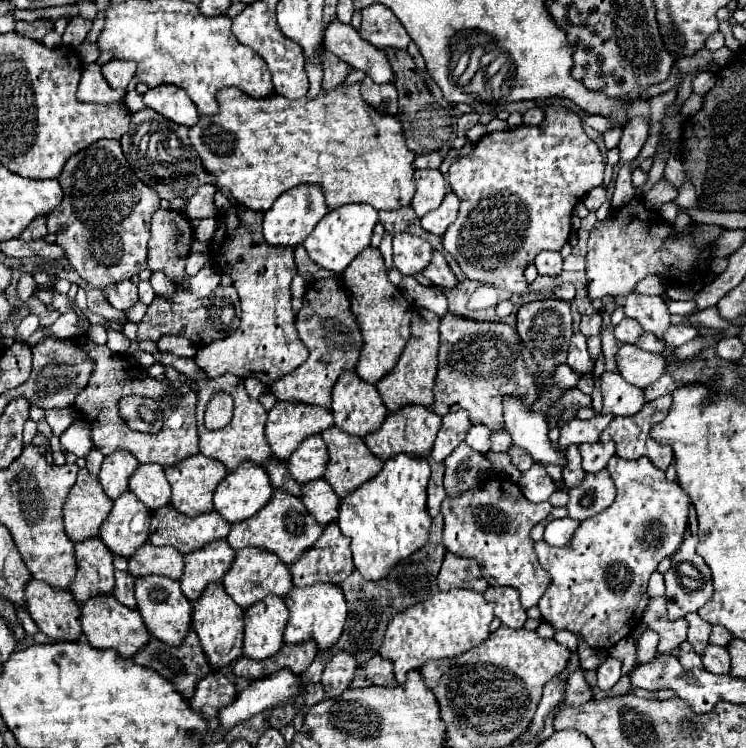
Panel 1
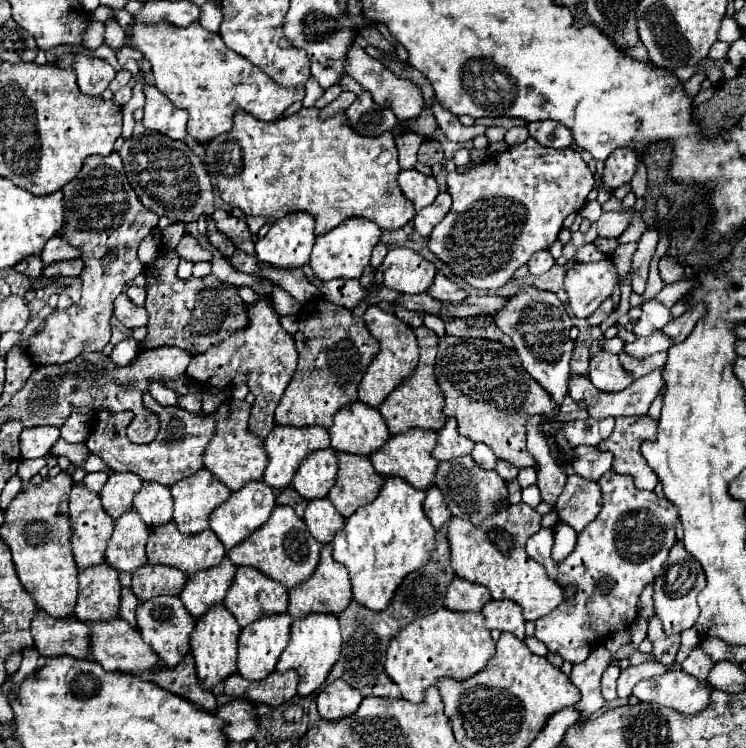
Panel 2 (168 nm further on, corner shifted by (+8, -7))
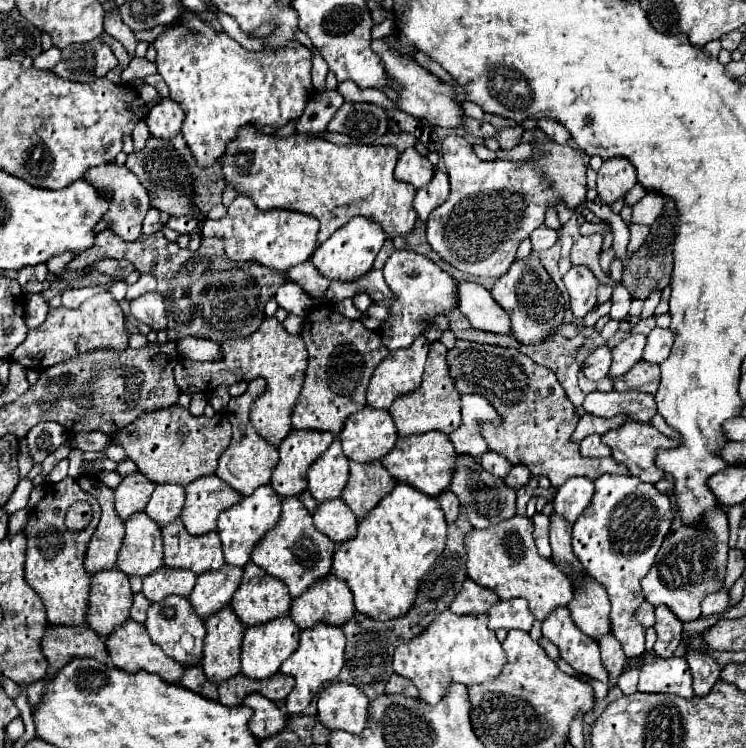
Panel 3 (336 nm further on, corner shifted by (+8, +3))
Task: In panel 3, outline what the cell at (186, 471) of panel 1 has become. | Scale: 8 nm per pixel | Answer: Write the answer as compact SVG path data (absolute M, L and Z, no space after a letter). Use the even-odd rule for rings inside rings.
M216 474L192 480L184 486L184 490L186 502L180 518L190 534L206 534L210 530L216 530L218 514L242 498Z

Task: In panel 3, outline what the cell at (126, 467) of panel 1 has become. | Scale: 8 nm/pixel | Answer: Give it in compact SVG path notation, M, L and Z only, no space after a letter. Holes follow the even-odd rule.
M140 472L128 474L122 478L122 484L114 488L114 508L122 520L126 520L134 512L142 512L150 494L154 490L154 482L146 480Z

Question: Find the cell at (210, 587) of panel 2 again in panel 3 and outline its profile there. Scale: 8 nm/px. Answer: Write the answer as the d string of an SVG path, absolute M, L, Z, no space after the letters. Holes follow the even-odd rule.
M224 564L214 572L202 572L196 576L196 586L188 600L200 618L208 618L210 614L230 604L230 598L240 586L240 580L242 568L234 568L232 564Z

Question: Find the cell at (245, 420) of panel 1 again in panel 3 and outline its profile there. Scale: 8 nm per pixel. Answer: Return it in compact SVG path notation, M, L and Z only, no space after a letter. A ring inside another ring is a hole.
M256 378L248 384L248 392L244 392L242 396L236 396L236 398L230 398L228 402L228 408L226 408L226 416L232 424L232 442L230 446L226 448L226 452L220 456L218 460L218 470L216 474L226 482L230 484L232 488L236 488L242 496L250 496L258 486L262 484L268 484L270 482L270 474L272 474L272 468L278 464L278 452L272 444L268 444L262 436L256 434L256 430L250 426L250 420L248 420L248 414L250 414L250 406L252 402L264 392L266 388L266 382L264 378Z

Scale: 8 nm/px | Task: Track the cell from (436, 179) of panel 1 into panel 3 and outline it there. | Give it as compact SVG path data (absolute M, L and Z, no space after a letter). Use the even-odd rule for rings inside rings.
M406 148L398 158L394 178L400 182L408 182L414 188L422 188L434 178L434 166L414 148Z

